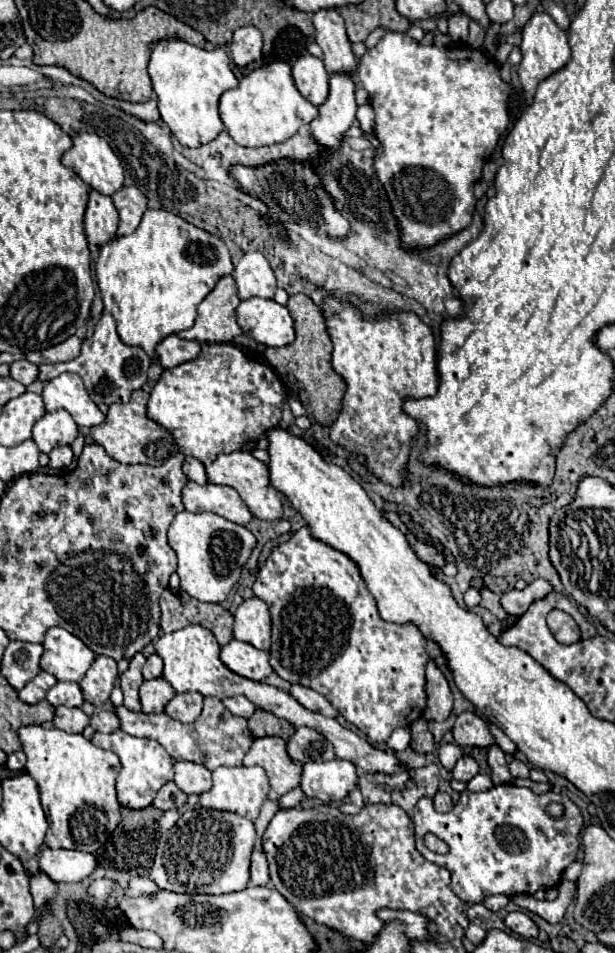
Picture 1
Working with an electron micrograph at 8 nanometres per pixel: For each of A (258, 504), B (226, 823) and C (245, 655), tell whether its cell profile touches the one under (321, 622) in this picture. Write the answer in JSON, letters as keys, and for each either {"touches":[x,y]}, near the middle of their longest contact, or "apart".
{"A":"apart","B":"apart","C":{"touches":[268,661]}}

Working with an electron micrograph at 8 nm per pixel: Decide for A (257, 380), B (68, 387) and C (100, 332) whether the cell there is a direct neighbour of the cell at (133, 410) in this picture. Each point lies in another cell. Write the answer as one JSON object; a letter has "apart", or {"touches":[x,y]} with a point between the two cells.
{"A":{"touches":[159,423]},"B":{"touches":[98,425]},"C":{"touches":[129,397]}}

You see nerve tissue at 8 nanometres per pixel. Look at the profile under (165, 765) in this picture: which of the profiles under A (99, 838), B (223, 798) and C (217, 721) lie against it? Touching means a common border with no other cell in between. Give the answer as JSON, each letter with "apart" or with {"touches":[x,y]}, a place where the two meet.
{"A":{"touches":[119,769]},"B":"apart","C":{"touches":[152,739]}}

